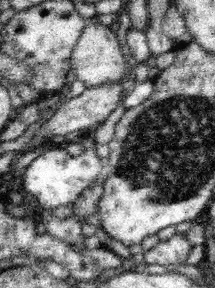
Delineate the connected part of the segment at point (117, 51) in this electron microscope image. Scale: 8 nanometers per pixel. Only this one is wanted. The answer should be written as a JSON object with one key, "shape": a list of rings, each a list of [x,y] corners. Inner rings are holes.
{"shape":[[[96,16],[87,20],[71,57],[71,68],[76,73],[77,80],[84,82],[86,89],[112,80],[121,81],[124,78],[126,64],[120,42],[116,33],[110,30],[110,26],[100,24]]]}

